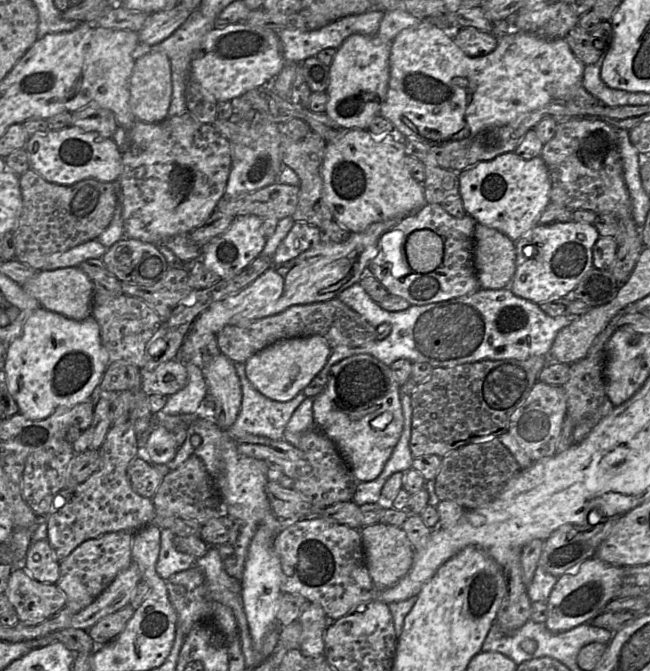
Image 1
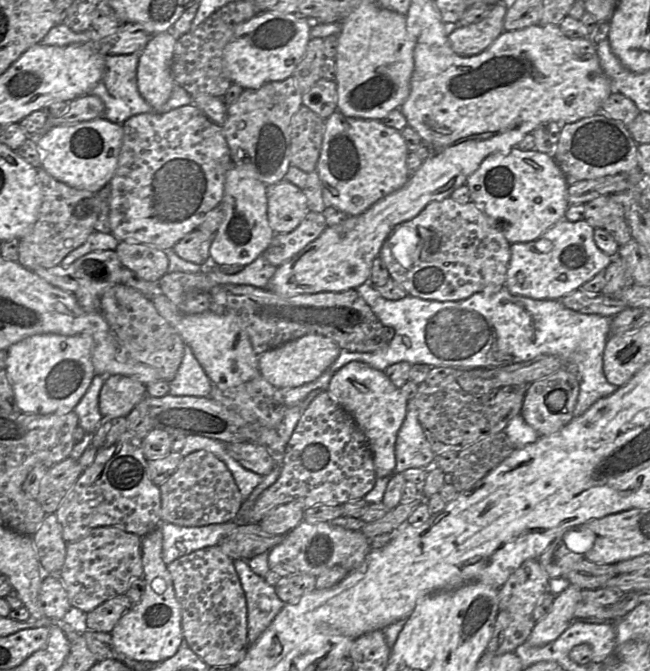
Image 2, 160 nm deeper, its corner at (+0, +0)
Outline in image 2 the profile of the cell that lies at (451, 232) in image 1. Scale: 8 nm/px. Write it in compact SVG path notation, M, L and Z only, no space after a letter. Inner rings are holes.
M448 197L431 202L416 217L398 225L383 244L378 256L386 265L390 278L408 295L436 301L464 300L491 287L505 285L511 244L505 238L502 226L500 221L487 216L474 202L461 204ZM420 228L433 231L440 238L439 250L427 261L420 259L423 246Z

